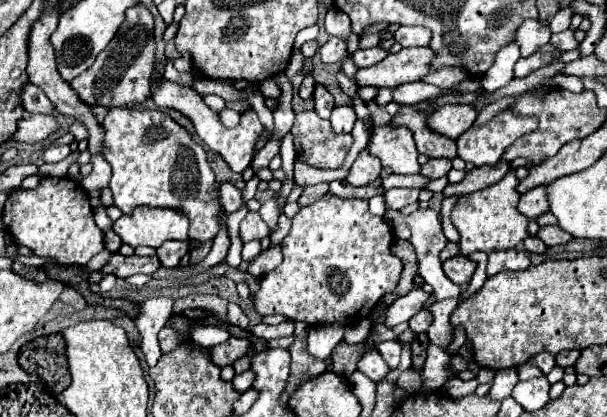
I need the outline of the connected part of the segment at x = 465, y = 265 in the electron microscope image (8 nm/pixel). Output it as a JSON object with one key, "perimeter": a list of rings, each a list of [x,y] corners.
{"perimeter":[[[456,255],[456,257],[448,259],[448,261],[444,261],[444,263],[442,263],[442,269],[444,269],[446,277],[448,277],[452,283],[456,283],[456,285],[466,285],[466,283],[470,283],[472,273],[476,271],[476,263],[472,263],[472,261],[470,261],[468,257],[464,257],[464,255]]]}

